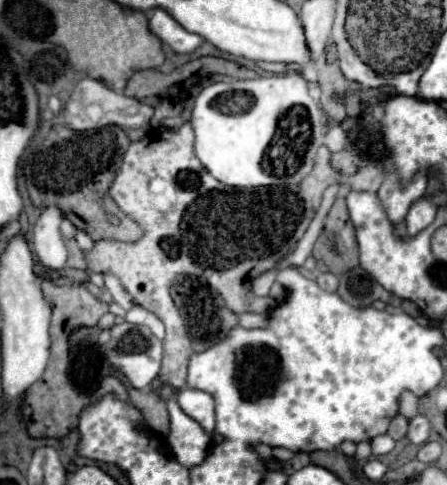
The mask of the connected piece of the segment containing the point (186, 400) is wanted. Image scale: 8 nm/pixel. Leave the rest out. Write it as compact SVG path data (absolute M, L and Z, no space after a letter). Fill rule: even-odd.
M185 388L177 394L177 404L181 406L181 410L193 418L207 434L213 434L215 430L215 406L213 406L213 398L211 394L203 392L203 390L191 390Z

